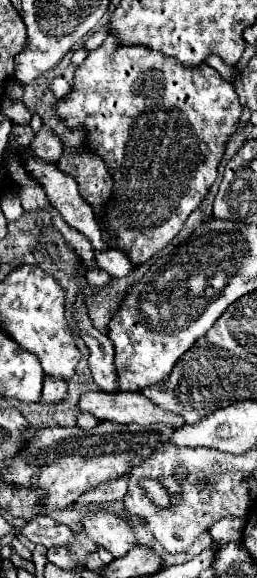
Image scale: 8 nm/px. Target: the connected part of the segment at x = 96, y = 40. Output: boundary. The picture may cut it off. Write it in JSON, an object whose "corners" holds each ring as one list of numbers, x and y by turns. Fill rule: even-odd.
{"corners":[[105,24,105,26,101,26,93,36,89,36,87,38,87,42,85,42,85,48,87,50,95,50,95,48,99,48,101,44,103,44,103,40,107,38,111,34,111,28,109,28,109,24]]}

